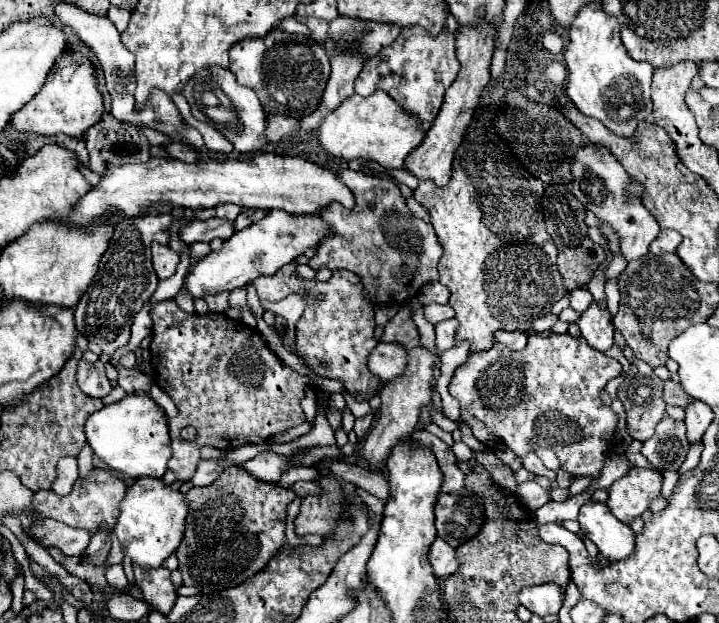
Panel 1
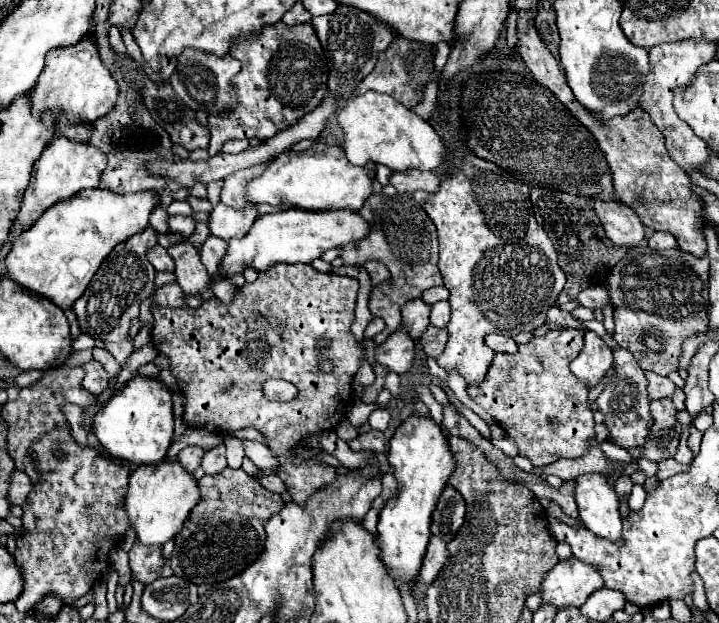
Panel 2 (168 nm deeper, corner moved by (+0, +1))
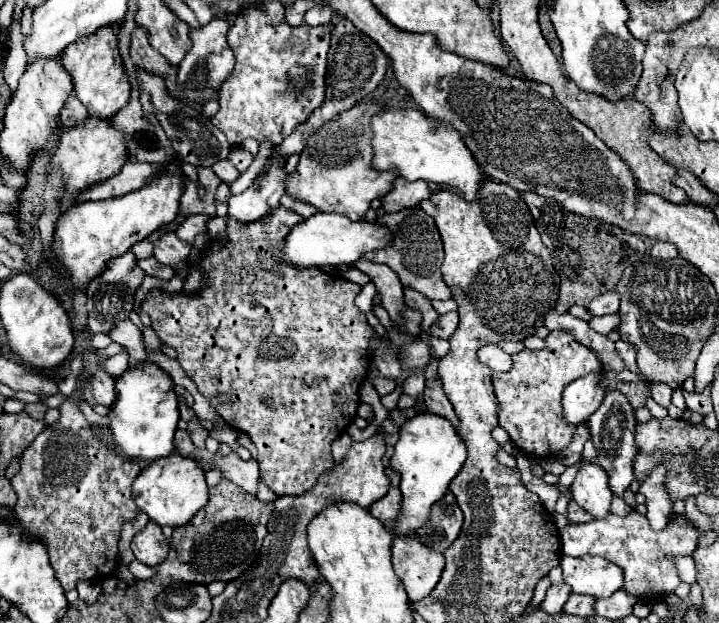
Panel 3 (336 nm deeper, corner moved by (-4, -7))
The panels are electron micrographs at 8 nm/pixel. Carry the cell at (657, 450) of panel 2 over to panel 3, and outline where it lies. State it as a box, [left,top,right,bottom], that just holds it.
[652,385,672,409]

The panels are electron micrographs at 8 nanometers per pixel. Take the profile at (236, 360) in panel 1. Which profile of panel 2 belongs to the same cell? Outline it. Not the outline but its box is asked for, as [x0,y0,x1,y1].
[152,263,360,503]

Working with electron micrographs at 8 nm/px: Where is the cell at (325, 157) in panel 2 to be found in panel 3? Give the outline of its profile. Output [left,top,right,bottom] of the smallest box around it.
[286,103,396,221]

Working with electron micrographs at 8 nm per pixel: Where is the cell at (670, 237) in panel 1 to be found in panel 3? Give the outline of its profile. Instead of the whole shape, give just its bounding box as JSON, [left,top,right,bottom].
[650,241,678,259]

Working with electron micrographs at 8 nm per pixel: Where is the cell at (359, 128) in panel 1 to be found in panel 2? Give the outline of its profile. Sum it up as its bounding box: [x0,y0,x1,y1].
[338,91,448,171]

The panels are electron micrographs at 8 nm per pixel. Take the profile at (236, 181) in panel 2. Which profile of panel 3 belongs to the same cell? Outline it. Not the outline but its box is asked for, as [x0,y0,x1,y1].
[268,19,388,167]

